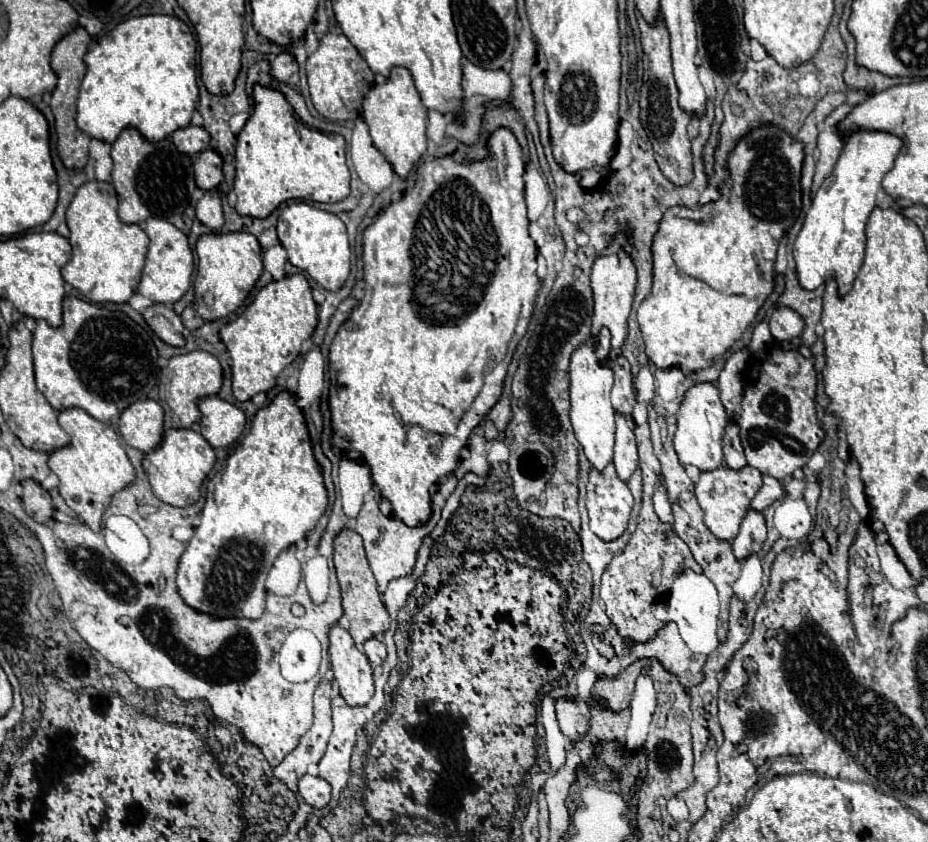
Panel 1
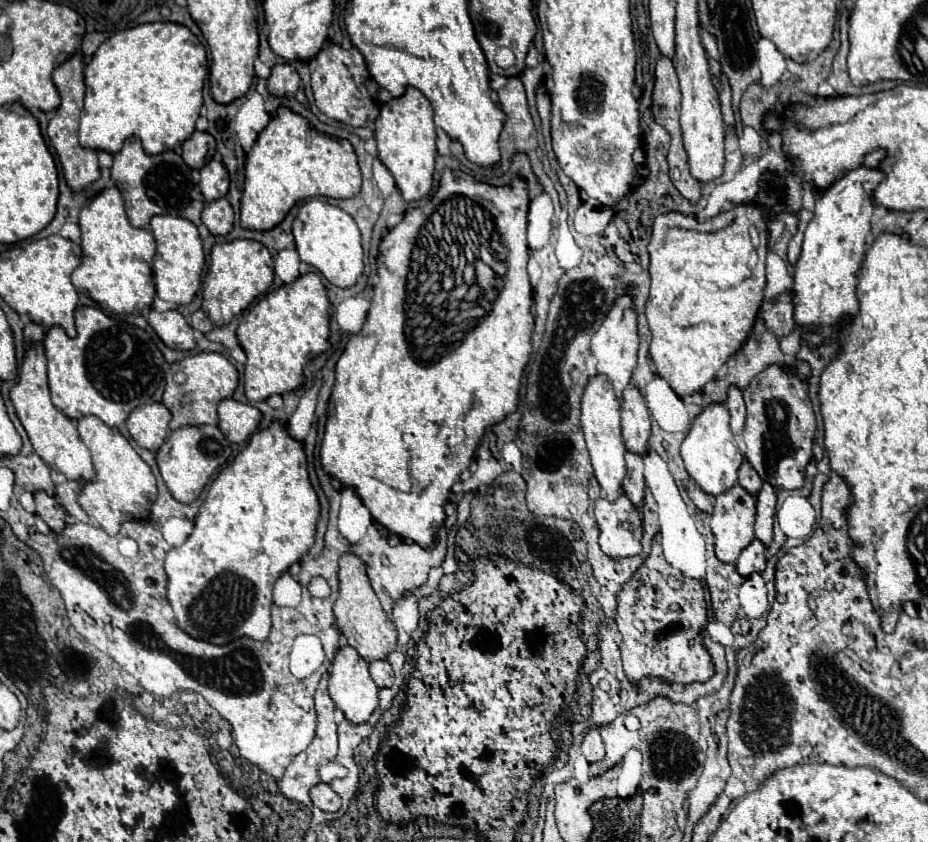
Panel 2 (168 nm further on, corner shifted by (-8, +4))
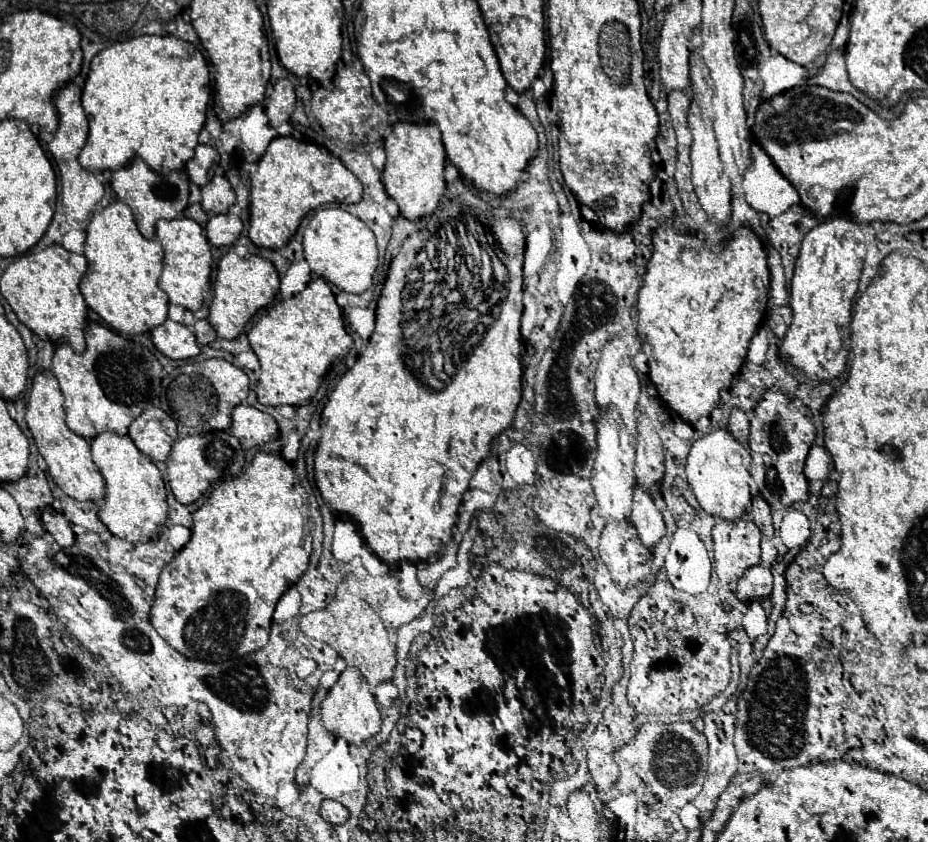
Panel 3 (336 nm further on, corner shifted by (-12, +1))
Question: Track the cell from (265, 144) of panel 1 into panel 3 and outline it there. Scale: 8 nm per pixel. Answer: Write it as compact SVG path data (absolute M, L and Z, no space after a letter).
M276 135L260 155L258 169L252 175L248 237L262 247L280 247L294 235L308 207L332 201L356 203L360 199L360 179L336 155L292 135Z

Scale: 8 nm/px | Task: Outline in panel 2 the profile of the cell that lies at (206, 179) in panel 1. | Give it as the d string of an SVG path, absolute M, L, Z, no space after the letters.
M210 160L202 170L200 170L200 190L206 198L206 202L212 202L216 198L226 196L230 186L228 170L220 160Z

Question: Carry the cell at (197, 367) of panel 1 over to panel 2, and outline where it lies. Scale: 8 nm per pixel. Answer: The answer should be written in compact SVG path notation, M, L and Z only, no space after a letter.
M198 352L180 360L178 368L188 376L188 380L182 386L170 386L164 390L164 404L172 412L170 428L176 430L182 426L218 424L218 402L230 398L234 394L234 388L238 386L238 372L232 362L216 352Z

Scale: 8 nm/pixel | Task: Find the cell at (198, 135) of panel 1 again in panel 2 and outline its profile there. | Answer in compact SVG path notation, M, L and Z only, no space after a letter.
M194 132L182 142L182 158L190 168L202 168L216 150L216 140L208 132Z

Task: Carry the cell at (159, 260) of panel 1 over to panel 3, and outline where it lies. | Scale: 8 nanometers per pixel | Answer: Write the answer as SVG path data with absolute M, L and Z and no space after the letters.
M190 217L160 219L156 223L156 235L166 251L164 267L158 285L166 291L170 303L180 305L188 311L196 311L204 301L204 291L208 289L210 277L210 241L206 239L204 229Z

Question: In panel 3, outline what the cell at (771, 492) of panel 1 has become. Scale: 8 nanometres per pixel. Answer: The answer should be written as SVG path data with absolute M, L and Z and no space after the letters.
M764 537L762 539L762 543L760 543L760 557L762 557L762 563L764 565L772 565L776 561L778 553L776 553L776 547L772 547L770 537Z

